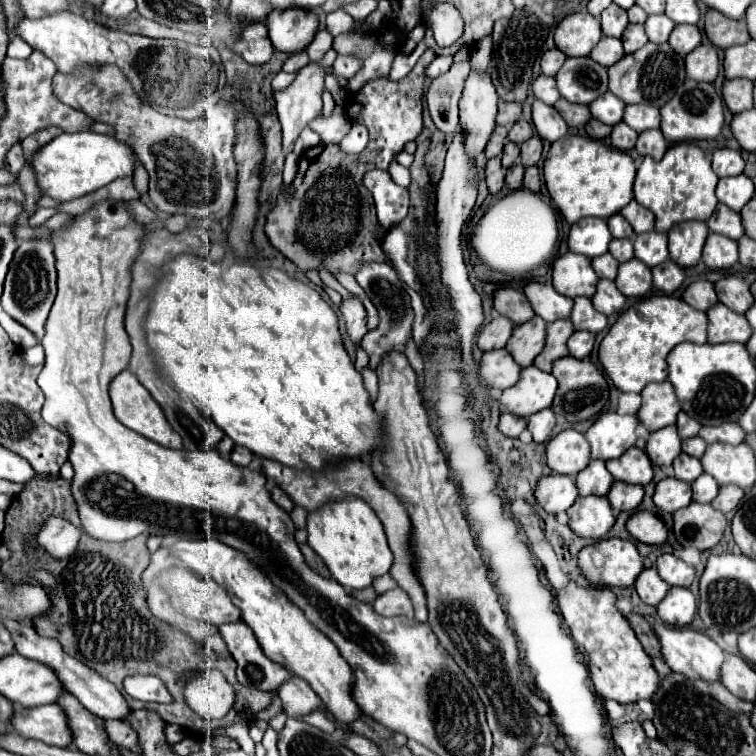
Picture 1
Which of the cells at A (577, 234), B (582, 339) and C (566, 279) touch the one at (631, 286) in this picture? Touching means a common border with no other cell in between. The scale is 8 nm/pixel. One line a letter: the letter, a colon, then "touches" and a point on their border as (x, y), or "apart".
A: apart
B: apart
C: apart

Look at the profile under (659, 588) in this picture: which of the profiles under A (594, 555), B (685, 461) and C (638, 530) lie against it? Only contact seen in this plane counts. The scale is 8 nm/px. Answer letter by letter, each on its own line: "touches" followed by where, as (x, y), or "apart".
A: touches (637, 576)
B: apart
C: apart

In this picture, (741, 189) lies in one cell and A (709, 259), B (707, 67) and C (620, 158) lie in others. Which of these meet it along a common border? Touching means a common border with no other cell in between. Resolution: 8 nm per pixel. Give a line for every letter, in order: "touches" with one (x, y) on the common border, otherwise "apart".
A: apart
B: apart
C: apart

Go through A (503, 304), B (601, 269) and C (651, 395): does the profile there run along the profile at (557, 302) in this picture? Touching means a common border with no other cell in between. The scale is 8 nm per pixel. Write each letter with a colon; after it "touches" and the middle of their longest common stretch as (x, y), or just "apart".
A: touches (527, 302)
B: apart
C: apart

